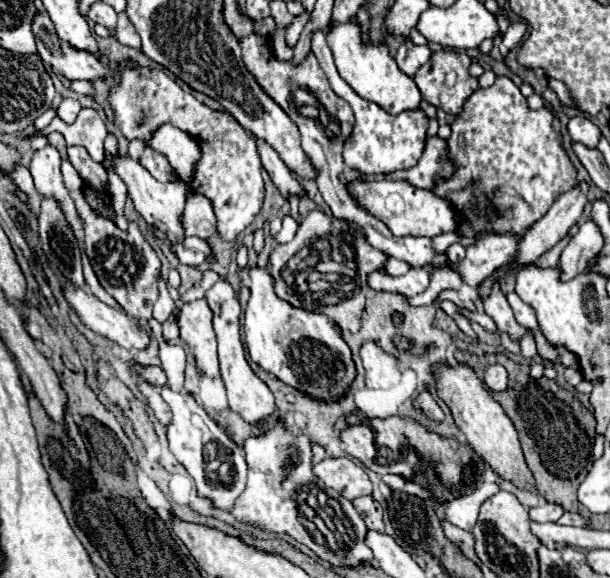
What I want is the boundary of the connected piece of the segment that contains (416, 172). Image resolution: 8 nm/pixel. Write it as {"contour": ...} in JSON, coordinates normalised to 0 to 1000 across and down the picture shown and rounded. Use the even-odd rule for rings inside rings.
{"contour":[[[718,234],[698,240],[698,258],[682,289],[656,299],[639,299],[633,310],[666,310],[672,320],[685,327],[708,330],[715,324],[715,306],[734,306],[734,258],[728,258],[731,244]]]}

